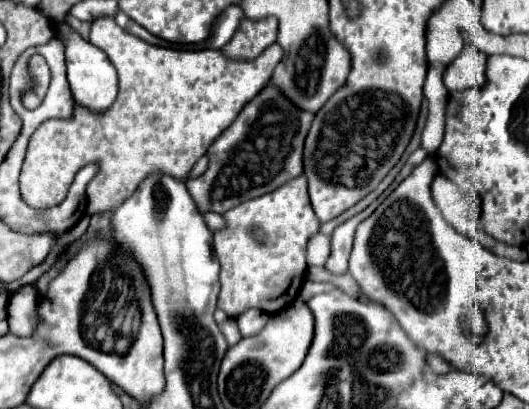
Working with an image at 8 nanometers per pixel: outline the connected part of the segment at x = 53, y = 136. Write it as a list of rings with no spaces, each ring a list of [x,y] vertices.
[[[113,18],[95,20],[89,42],[101,48],[117,68],[119,96],[103,114],[75,106],[73,120],[47,120],[37,128],[21,170],[21,196],[37,210],[59,204],[67,196],[73,176],[89,162],[99,164],[99,172],[87,188],[89,214],[113,212],[129,198],[129,188],[137,188],[149,172],[187,178],[209,144],[229,128],[241,106],[267,86],[273,68],[281,62],[279,44],[269,46],[251,62],[229,60],[221,50],[193,52],[151,46],[123,32]]]

